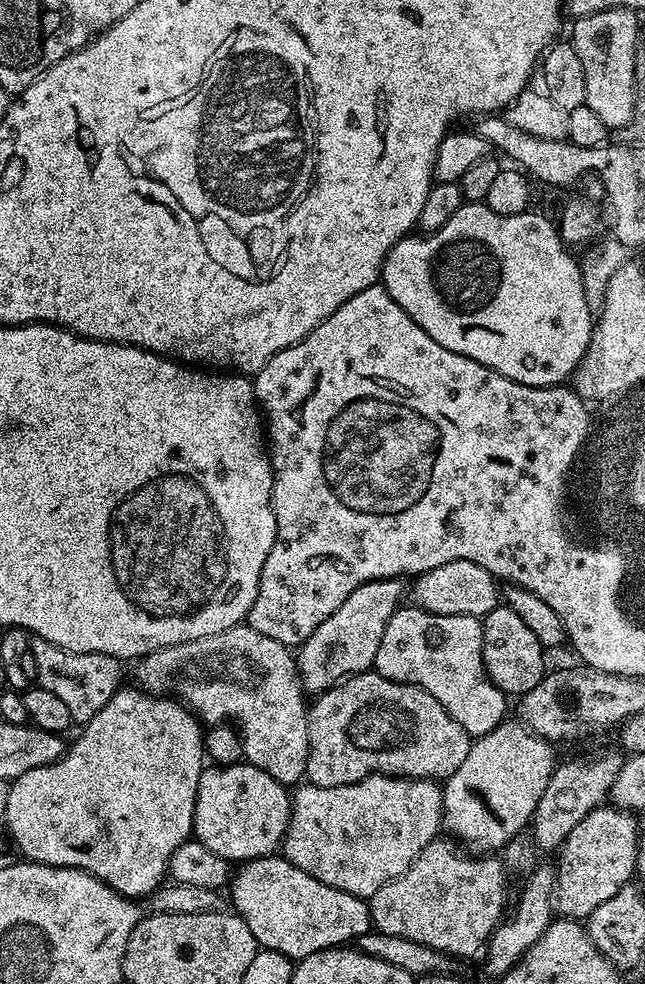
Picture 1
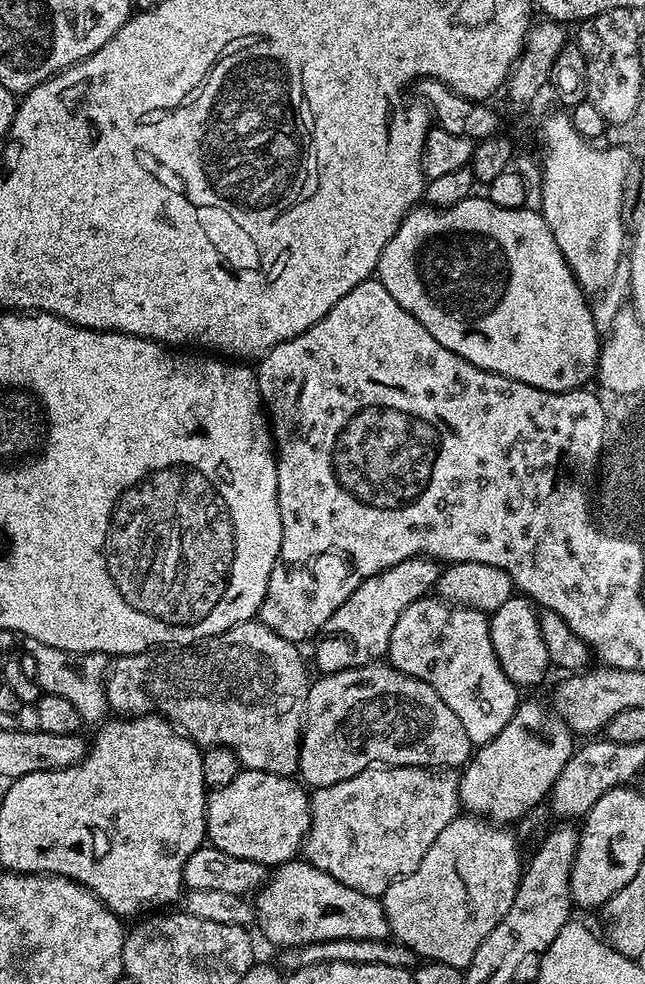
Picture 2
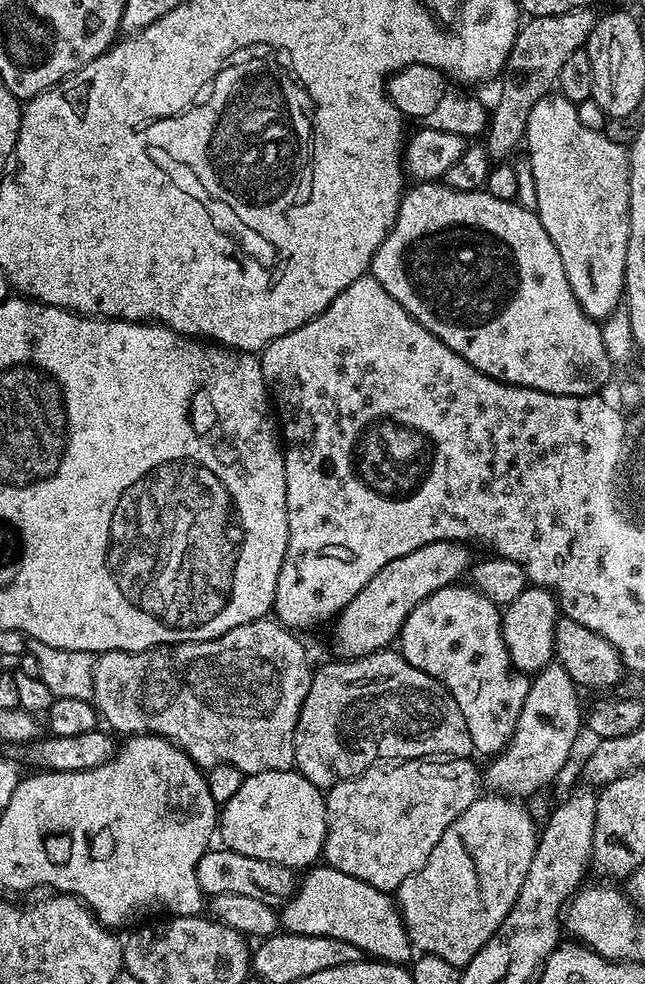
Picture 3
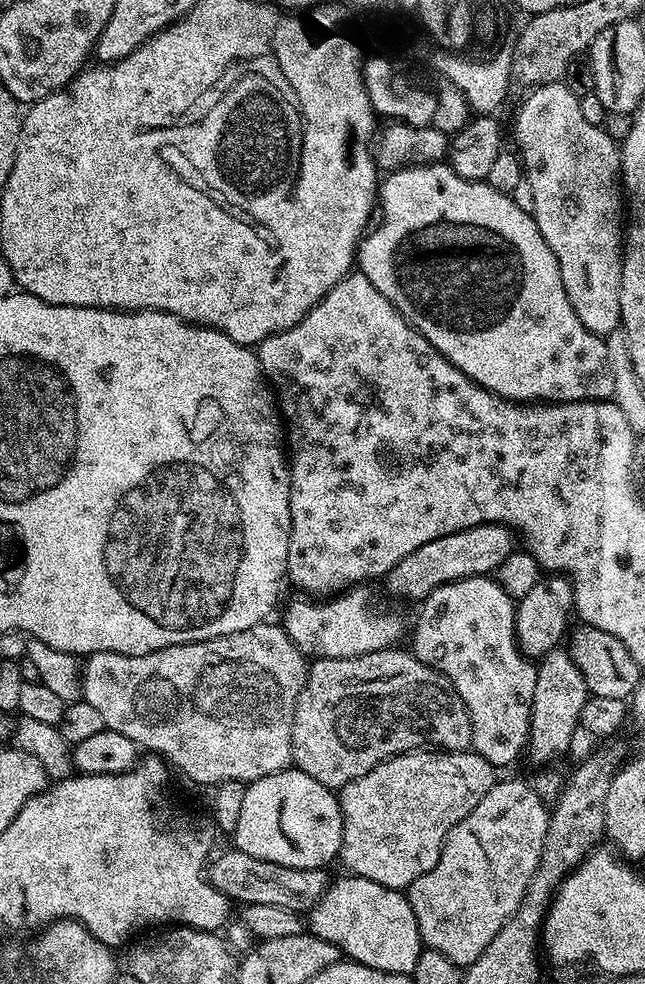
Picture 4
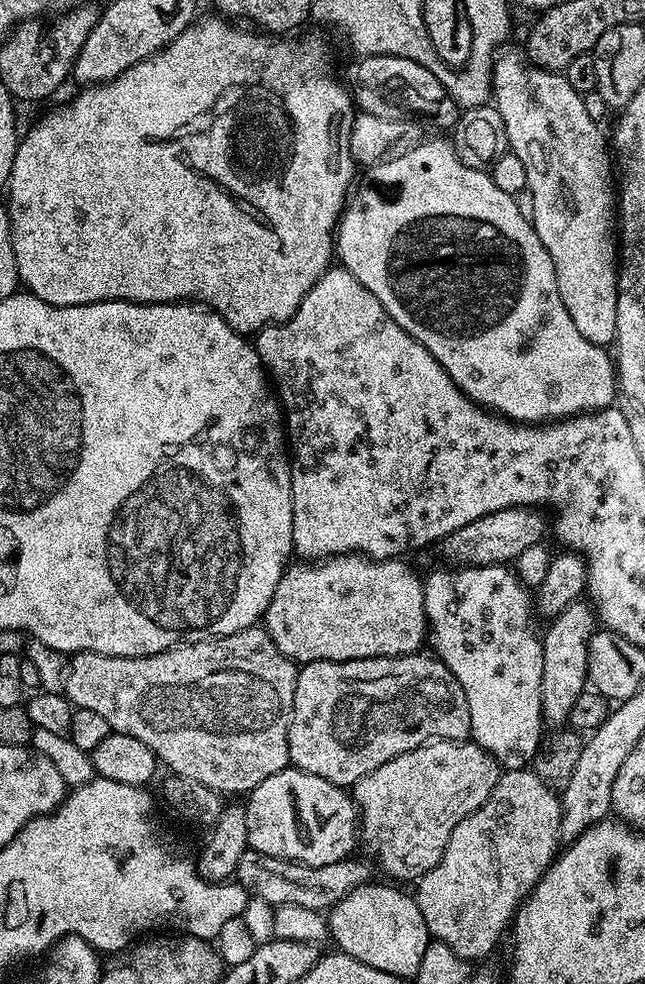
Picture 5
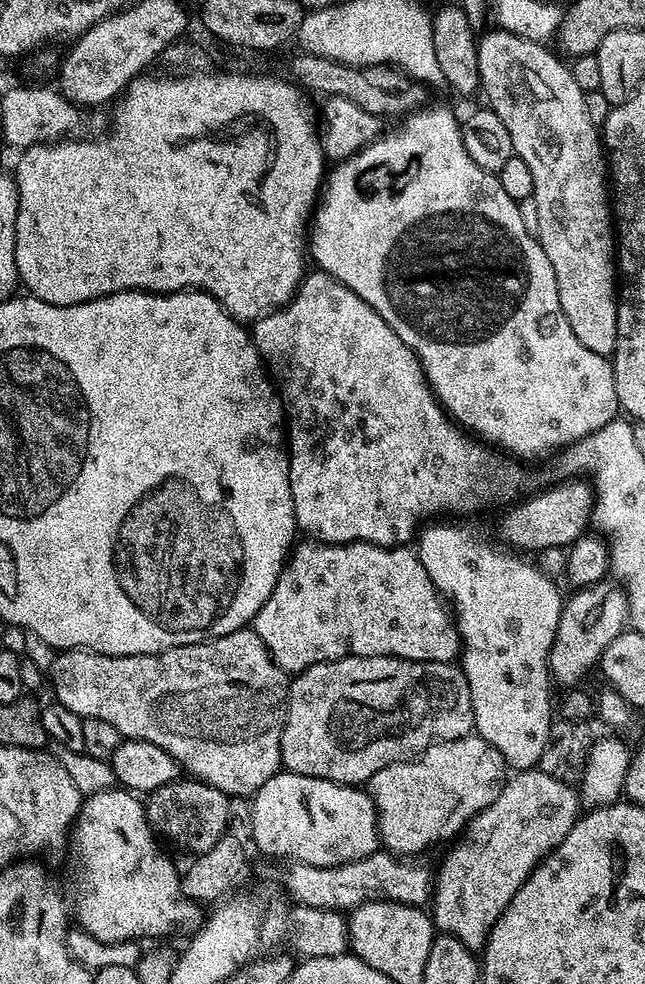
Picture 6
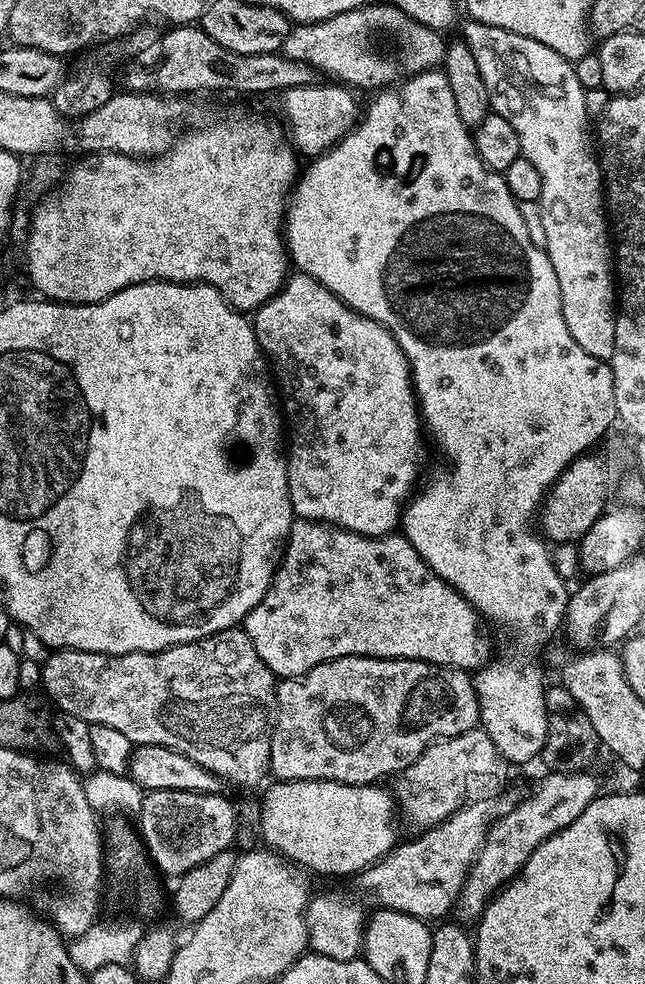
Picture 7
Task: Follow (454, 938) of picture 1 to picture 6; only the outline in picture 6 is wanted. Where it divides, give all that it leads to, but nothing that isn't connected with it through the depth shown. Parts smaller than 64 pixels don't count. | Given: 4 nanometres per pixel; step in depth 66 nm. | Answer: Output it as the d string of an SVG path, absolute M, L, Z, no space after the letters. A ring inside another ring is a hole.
M539 767L509 775L498 798L468 821L462 832L464 841L451 845L440 872L438 868L435 873L430 901L435 927L479 953L494 922L510 906L510 898L518 894L537 864L570 834L581 812L577 789L569 781L551 777Z

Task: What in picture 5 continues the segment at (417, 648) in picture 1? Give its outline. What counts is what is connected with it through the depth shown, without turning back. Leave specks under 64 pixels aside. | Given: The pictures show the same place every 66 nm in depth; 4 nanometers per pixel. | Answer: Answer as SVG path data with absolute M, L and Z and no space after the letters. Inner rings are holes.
M491 564L481 568L471 566L460 566L455 569L457 572L432 572L426 576L424 584L424 605L428 615L428 626L431 629L430 640L431 651L437 660L443 662L458 678L458 686L466 693L466 702L470 702L470 726L472 727L471 739L479 748L484 748L494 759L499 762L501 769L509 768L528 768L537 759L536 751L540 748L540 739L544 736L546 725L544 722L544 703L542 702L542 646L544 645L541 633L536 632L536 624L532 621L534 616L534 596L529 589L525 588L524 583L516 575L511 567L502 564Z

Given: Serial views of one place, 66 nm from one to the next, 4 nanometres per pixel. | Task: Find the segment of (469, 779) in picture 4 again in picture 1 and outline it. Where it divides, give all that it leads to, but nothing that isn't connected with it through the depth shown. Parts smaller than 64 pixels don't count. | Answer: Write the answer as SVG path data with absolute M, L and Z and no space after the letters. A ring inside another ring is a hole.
M373 774L353 784L329 788L304 782L291 793L291 798L292 813L282 845L284 859L298 866L298 870L306 870L310 878L361 898L371 898L386 882L401 876L422 849L437 839L444 819L443 787L435 780L414 780L407 776Z

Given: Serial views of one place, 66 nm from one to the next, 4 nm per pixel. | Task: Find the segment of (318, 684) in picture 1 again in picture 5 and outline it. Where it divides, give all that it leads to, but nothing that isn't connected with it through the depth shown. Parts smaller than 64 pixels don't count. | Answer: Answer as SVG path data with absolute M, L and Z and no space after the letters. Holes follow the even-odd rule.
M507 508L494 514L486 514L482 518L474 518L466 526L454 530L443 541L444 552L460 566L481 568L491 564L511 565L522 554L522 550L530 550L530 546L541 543L545 539L544 531L549 531L550 524L544 521L545 513L534 508Z

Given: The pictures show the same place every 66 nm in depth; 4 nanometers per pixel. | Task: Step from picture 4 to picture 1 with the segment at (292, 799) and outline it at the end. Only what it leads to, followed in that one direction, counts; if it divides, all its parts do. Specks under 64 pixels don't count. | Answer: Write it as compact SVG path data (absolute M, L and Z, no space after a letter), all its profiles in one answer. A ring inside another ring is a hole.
M247 762L208 766L198 778L192 830L195 839L199 840L202 846L206 846L206 850L214 850L214 854L226 861L257 860L273 855L283 845L284 832L288 829L291 813L292 798L289 789L270 778L266 770L258 770L258 766Z

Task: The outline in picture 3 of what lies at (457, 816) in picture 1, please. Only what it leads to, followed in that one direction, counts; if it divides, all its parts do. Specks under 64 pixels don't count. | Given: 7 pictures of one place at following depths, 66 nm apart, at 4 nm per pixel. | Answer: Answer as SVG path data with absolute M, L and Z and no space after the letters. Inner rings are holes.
M555 662L531 677L512 741L491 757L492 764L482 772L482 780L493 793L527 798L549 787L548 783L563 770L572 756L572 747L582 732L582 708L578 685Z

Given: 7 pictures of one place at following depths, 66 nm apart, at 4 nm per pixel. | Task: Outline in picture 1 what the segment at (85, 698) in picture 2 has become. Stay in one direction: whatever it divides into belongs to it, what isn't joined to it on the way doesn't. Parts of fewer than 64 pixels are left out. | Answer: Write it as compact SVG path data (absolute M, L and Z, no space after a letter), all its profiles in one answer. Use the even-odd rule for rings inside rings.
M32 636L30 650L34 654L38 674L35 683L41 688L50 690L70 710L73 725L83 726L110 702L116 689L121 687L121 661L110 654L97 652L71 652L62 646L54 646L54 642L46 642L41 636Z

